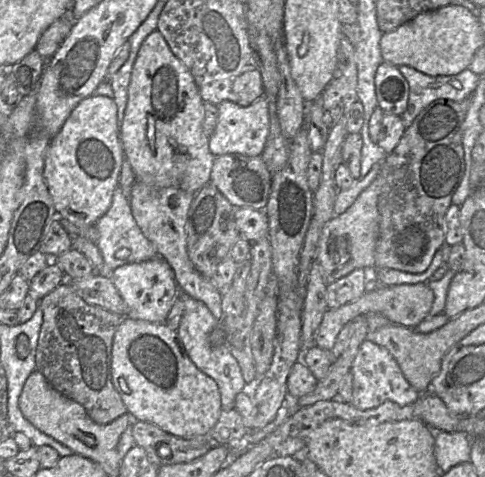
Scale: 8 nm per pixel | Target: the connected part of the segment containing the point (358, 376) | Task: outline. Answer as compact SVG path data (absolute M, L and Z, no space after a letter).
M368 339L360 345L351 373L353 376L351 405L360 410L377 408L386 401L394 402L399 406L408 406L415 403L421 395L407 381L390 352Z

